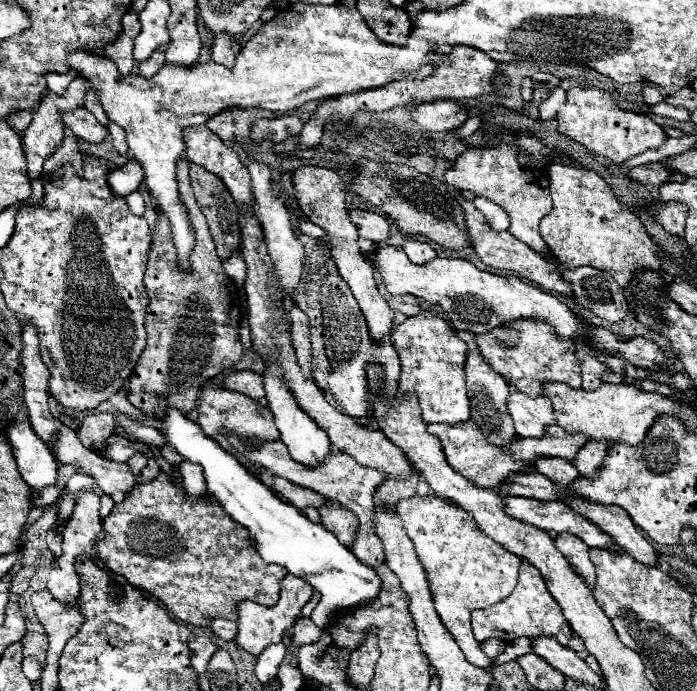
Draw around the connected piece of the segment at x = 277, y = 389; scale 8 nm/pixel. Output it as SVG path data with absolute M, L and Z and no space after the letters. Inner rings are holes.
M277 365L265 367L265 371L263 371L263 383L265 383L265 397L269 401L269 409L275 415L275 425L277 425L277 429L281 433L281 441L289 449L291 459L295 459L297 463L301 463L307 469L317 469L325 461L325 457L329 455L329 451L331 451L329 449L331 447L329 437L325 435L323 429L317 427L317 423L313 419L309 419L309 415L305 415L305 411L301 411L301 407L293 399L291 391L285 387L281 369Z

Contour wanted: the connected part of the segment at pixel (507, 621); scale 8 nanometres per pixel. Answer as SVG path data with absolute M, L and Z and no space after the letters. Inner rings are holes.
M521 561L519 567L519 583L513 591L513 595L509 595L509 599L503 599L501 603L487 607L487 609L477 609L471 615L471 625L473 625L473 633L477 637L477 641L485 641L495 637L495 631L503 633L503 639L513 641L517 637L553 637L557 639L561 645L569 645L571 637L573 637L573 629L569 625L569 621L565 619L561 607L555 603L553 595L547 591L545 579L541 573L537 573L537 567L533 567L527 561Z

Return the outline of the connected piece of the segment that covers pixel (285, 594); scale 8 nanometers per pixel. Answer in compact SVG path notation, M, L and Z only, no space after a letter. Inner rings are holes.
M285 575L281 581L281 597L279 597L277 605L263 607L263 605L249 601L249 599L239 601L237 603L237 617L239 619L237 619L235 643L253 655L259 655L271 643L279 643L283 639L283 635L295 625L297 617L301 615L303 605L311 599L311 593L313 593L313 589L309 587L309 583L305 583L303 579L297 579L295 575ZM241 607L243 607L243 613L241 613Z

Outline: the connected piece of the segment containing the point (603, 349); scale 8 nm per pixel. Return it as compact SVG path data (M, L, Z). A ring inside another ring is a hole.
M391 245L379 247L377 253L369 257L381 269L381 277L391 295L413 295L417 299L431 303L437 311L445 313L445 321L457 331L463 329L473 335L481 335L509 321L533 319L533 321L549 323L557 331L557 339L571 341L575 349L589 349L601 355L619 355L629 365L641 367L641 369L657 369L657 367L667 369L667 357L663 349L651 339L645 339L645 337L621 339L619 335L615 335L613 331L601 325L583 321L563 301L559 301L557 295L543 291L531 283L525 283L523 279L515 275L501 277L487 271L479 271L467 259L435 257L429 263L415 265L409 261L409 257L401 249L395 249Z

